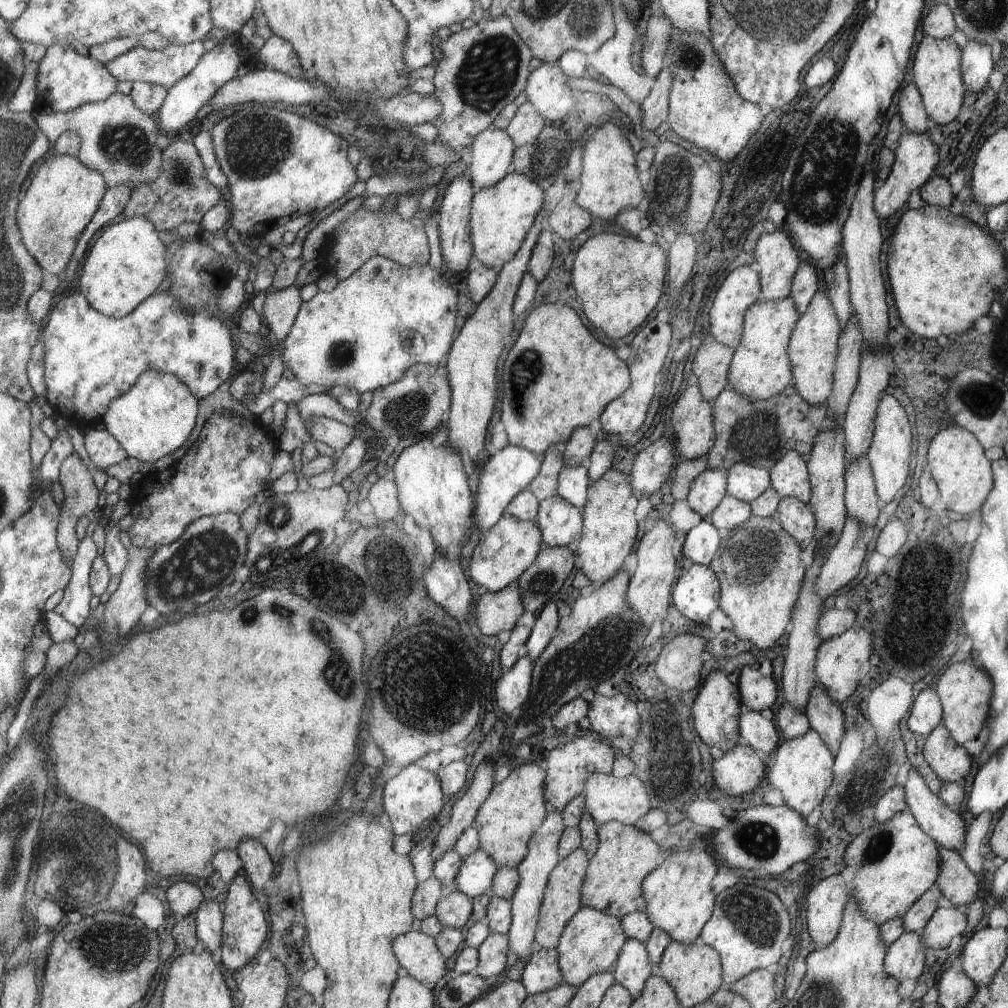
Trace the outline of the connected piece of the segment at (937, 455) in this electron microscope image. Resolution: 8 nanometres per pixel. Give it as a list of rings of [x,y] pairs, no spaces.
[[[951,424],[949,428],[935,434],[927,448],[927,468],[919,476],[919,504],[929,508],[939,498],[941,504],[955,512],[955,516],[965,516],[971,510],[979,510],[993,488],[993,472],[989,470],[989,460],[983,454],[983,446],[979,444],[977,436],[965,428]]]

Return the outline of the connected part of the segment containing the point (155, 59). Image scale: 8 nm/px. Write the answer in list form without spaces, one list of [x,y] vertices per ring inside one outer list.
[[[203,40],[185,44],[185,46],[171,44],[163,52],[159,52],[159,50],[147,50],[147,48],[135,48],[135,50],[123,54],[123,56],[117,56],[115,62],[109,64],[107,68],[119,80],[129,80],[133,84],[135,82],[149,82],[149,84],[165,86],[167,90],[171,90],[177,82],[181,82],[185,76],[189,76],[197,68],[197,64],[201,62],[201,58],[205,58],[205,54],[207,54],[207,50],[205,50]]]

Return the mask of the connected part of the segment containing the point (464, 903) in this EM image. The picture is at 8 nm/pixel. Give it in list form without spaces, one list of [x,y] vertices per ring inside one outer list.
[[[459,890],[443,898],[437,908],[437,916],[445,928],[457,928],[457,930],[465,928],[471,914],[473,914],[473,898]]]

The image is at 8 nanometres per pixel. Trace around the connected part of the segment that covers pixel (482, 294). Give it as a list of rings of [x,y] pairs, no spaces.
[[[511,172],[507,178],[503,178],[499,184],[479,190],[473,198],[473,214],[471,214],[471,230],[473,230],[473,246],[475,256],[483,264],[479,268],[473,268],[467,276],[467,288],[469,288],[469,300],[477,306],[489,296],[489,292],[495,288],[499,280],[499,272],[517,258],[521,252],[521,246],[525,244],[529,230],[533,230],[533,224],[537,222],[537,216],[547,206],[545,190],[533,182],[525,174]]]

